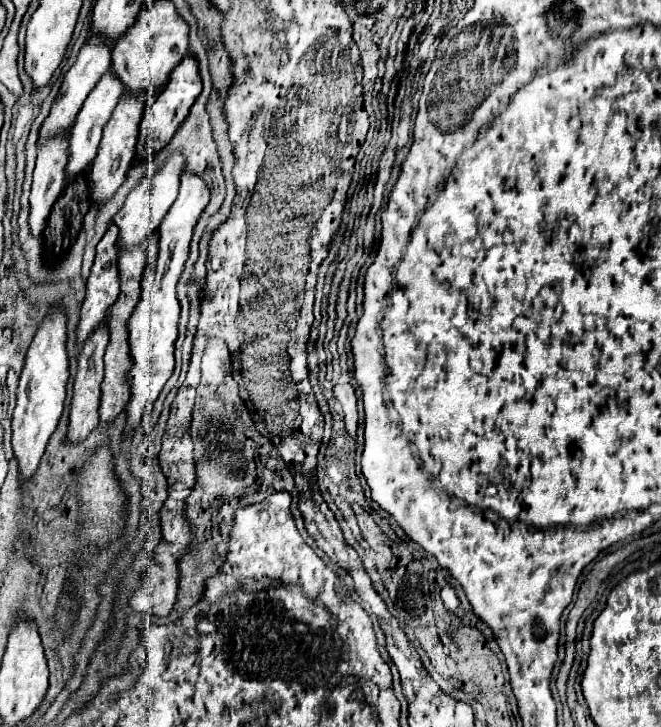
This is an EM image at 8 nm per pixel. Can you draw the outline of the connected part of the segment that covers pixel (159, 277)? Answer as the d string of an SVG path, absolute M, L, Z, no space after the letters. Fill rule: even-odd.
M182 173L182 185L178 199L168 209L164 221L160 223L160 253L158 265L154 275L154 287L150 291L150 305L146 305L146 295L134 309L128 329L130 329L130 355L134 359L134 367L130 369L130 385L132 385L132 399L126 405L128 411L128 435L140 425L142 413L146 405L150 405L158 395L164 383L168 381L174 369L174 343L178 339L178 325L180 325L180 303L176 297L176 285L182 277L184 263L188 259L190 241L194 227L210 201L210 189L196 173Z

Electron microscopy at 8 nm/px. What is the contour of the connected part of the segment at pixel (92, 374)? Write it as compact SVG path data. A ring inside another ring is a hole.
M106 319L92 331L92 335L84 341L82 351L80 351L80 365L74 381L74 397L72 397L72 409L70 409L70 427L68 427L68 439L70 441L82 441L88 437L90 431L98 427L98 403L100 403L100 383L104 379L104 349L108 343L106 335Z

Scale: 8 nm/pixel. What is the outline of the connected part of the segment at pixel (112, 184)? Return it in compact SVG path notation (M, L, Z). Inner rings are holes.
M122 95L122 99L118 101L118 105L116 105L112 117L110 117L110 121L106 123L106 127L103 129L98 155L96 155L96 159L92 163L92 169L90 169L92 199L96 203L104 203L106 199L110 199L114 195L114 191L124 181L126 171L130 169L130 163L134 163L134 159L136 159L136 143L138 143L142 119L144 119L142 95L134 95L134 99L130 99L130 95Z

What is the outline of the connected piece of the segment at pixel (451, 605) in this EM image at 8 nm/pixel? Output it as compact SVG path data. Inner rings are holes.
M442 587L442 601L444 601L444 607L448 609L448 611L456 611L458 609L458 597L456 597L456 593L454 593L454 589L452 587Z

